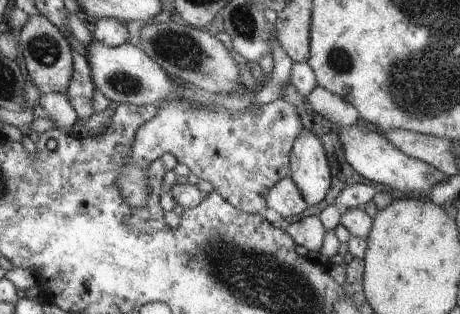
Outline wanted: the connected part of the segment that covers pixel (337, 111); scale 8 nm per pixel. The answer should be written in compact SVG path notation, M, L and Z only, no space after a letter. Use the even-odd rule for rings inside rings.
M316 87L306 97L318 114L325 116L330 122L336 123L338 126L350 126L362 122L354 104L324 87Z

